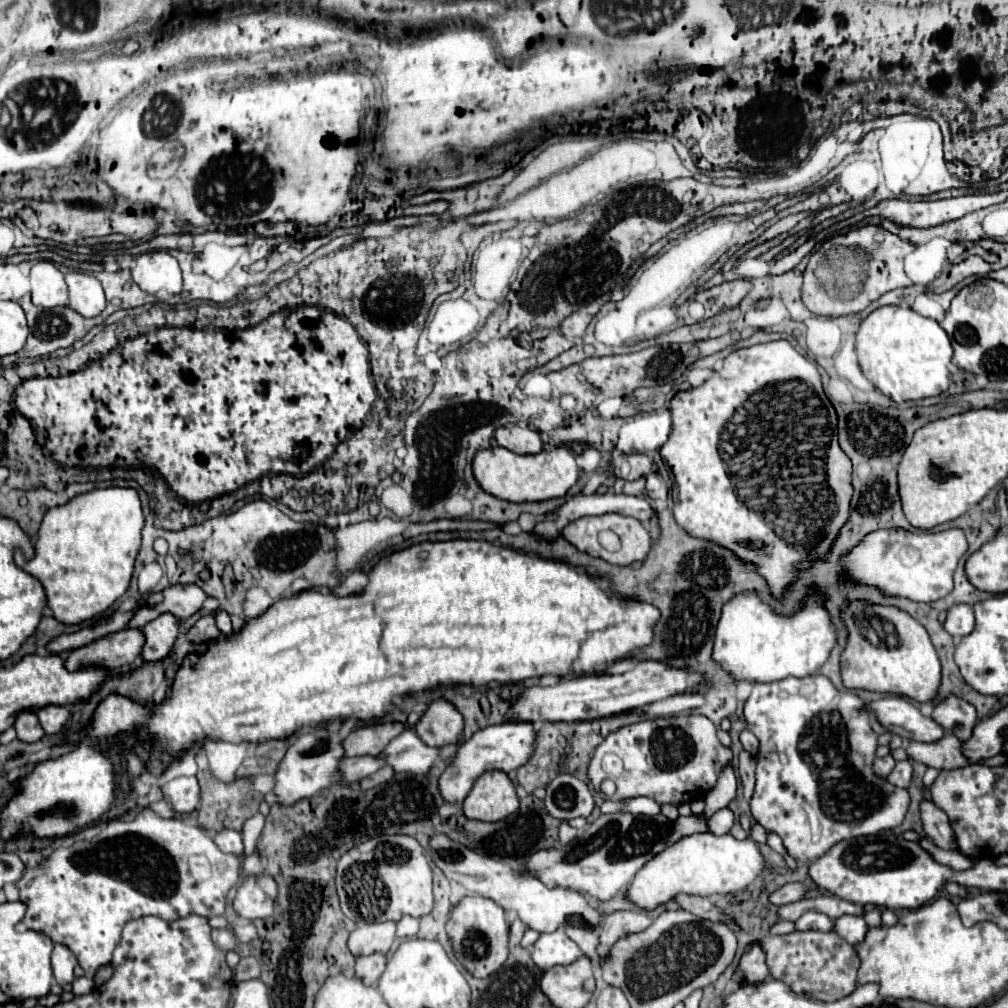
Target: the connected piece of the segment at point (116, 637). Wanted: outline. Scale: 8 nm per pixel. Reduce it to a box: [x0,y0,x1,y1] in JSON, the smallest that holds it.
[65,628,143,670]

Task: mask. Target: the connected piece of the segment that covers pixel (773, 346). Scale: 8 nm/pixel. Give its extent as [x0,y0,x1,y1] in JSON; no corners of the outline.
[661,340,851,596]

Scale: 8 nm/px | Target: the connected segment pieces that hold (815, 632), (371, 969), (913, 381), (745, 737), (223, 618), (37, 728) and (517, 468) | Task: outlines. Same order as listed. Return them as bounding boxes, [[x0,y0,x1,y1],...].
[[713,588,837,682],[355,954,385,986],[857,306,953,402],[741,728,759,756],[215,612,233,634],[15,712,43,742],[473,446,581,502]]

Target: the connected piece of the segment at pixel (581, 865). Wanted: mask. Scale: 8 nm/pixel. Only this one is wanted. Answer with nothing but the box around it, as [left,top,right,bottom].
[523,766,737,900]

